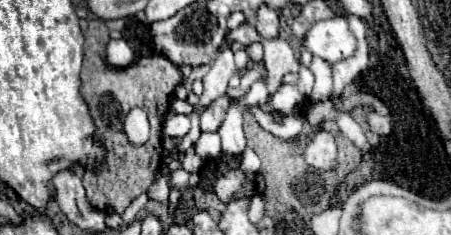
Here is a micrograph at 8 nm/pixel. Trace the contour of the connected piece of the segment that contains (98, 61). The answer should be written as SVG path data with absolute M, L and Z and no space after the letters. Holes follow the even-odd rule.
M92 19L88 23L88 29L84 33L84 63L82 63L82 97L88 103L90 115L94 119L94 125L98 129L98 139L106 147L106 157L102 161L102 171L90 171L84 169L84 189L86 199L92 207L98 211L114 209L118 215L124 213L124 209L130 205L132 199L136 199L140 193L144 193L150 183L154 181L160 163L162 163L162 121L170 107L170 95L174 93L176 85L182 81L180 69L168 61L166 57L144 57L138 63L134 63L132 69L112 69L106 61L106 45L110 41L108 27L102 19ZM140 107L148 113L150 119L150 141L144 145L132 145L128 143L128 137L124 133L124 117L130 109Z

